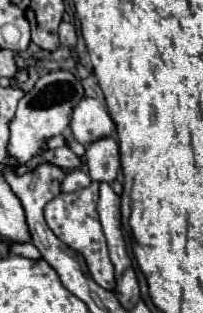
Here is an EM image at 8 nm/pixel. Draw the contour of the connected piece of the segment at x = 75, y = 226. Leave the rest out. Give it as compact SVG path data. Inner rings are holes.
M91 181L89 187L73 191L73 193L59 193L55 199L51 199L43 213L45 213L45 221L49 225L49 229L71 249L75 249L77 253L83 255L87 269L91 273L91 277L105 289L113 289L115 287L115 277L113 277L113 263L109 259L107 253L107 241L99 223L99 215L97 215L97 199L99 199L99 183Z

